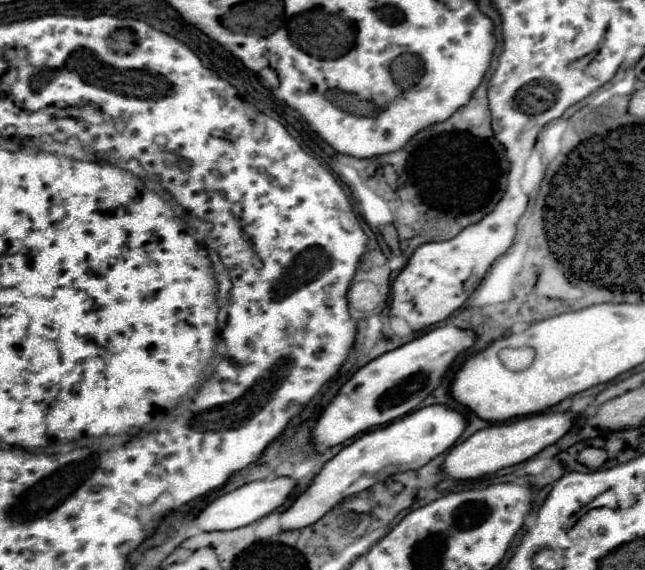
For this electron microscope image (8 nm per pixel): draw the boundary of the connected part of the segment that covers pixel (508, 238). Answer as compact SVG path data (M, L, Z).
M506 191L504 199L480 223L466 227L454 239L420 245L392 283L390 317L402 317L412 331L426 329L454 313L478 287L492 261L512 245L516 223L526 209L524 191Z

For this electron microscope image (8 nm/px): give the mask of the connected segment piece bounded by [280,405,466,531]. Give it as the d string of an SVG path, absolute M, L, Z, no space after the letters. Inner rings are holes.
M430 405L400 417L390 425L384 425L360 435L350 445L346 445L336 457L332 457L322 467L322 471L312 479L308 489L300 493L286 511L280 513L282 531L302 529L320 521L340 501L352 495L358 495L380 481L386 481L390 469L394 473L420 469L436 455L450 449L456 443L456 439L464 433L464 427L466 427L466 419L460 411L444 405Z

